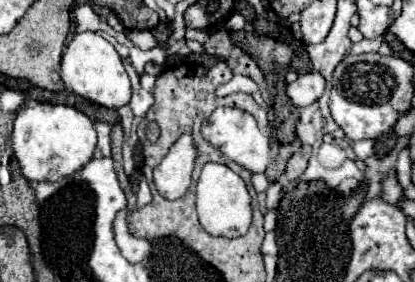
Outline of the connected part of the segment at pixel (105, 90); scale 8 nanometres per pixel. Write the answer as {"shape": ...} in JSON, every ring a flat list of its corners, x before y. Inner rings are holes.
{"shape":[[81,32,81,34,73,36,67,50,63,52,59,74,65,82,66,90,79,94,95,104,101,104,105,108,117,110,131,100,131,82,123,68,121,56,97,32]]}

